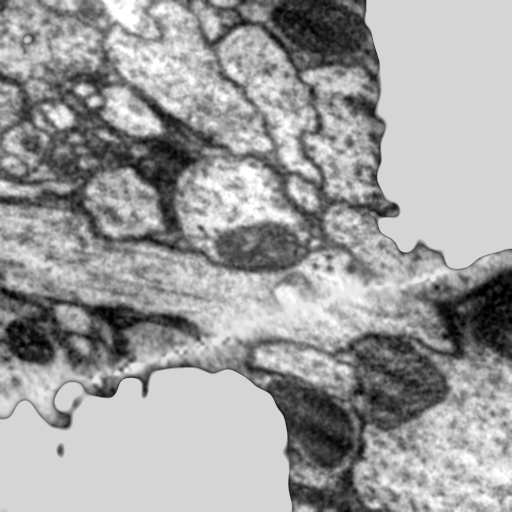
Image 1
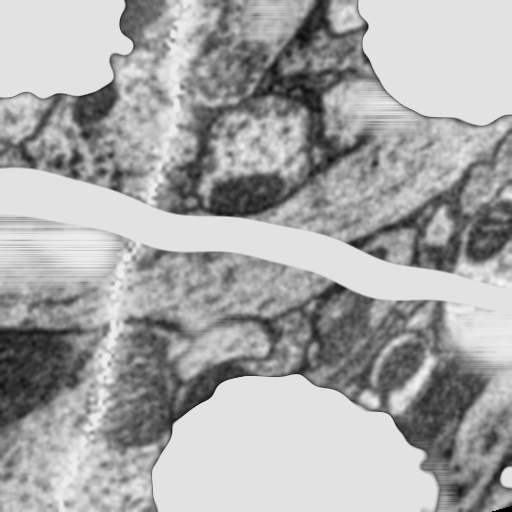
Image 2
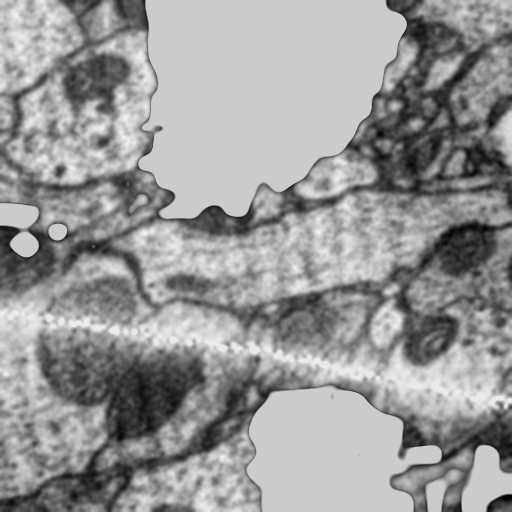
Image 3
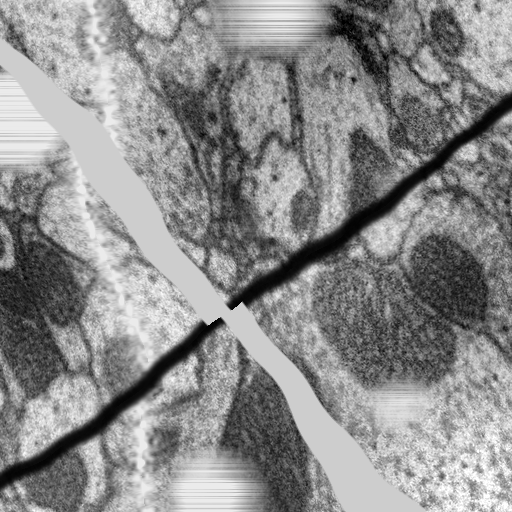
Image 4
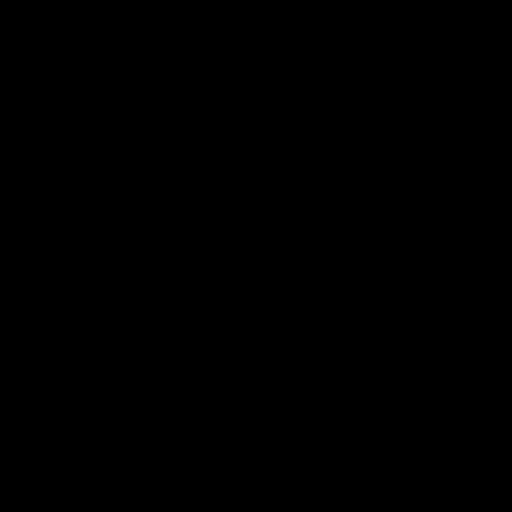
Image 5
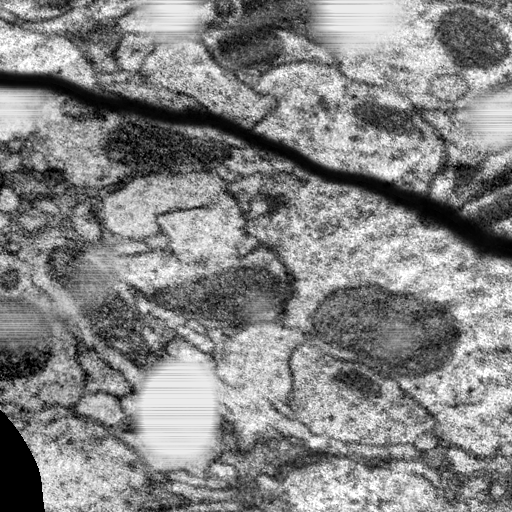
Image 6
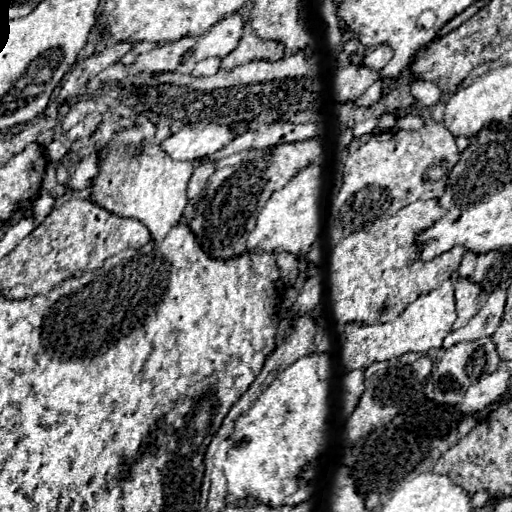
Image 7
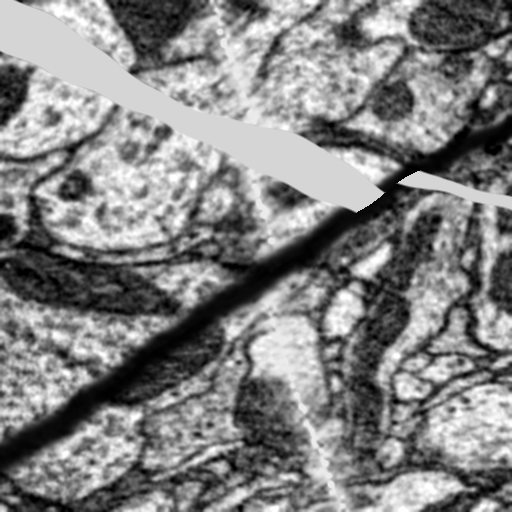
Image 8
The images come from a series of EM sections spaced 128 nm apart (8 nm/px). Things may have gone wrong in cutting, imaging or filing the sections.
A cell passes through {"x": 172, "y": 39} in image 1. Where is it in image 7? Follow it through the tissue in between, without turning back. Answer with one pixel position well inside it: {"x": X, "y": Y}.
{"x": 369, "y": 275}

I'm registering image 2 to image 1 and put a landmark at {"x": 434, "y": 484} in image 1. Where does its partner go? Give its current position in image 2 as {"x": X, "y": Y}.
{"x": 107, "y": 507}

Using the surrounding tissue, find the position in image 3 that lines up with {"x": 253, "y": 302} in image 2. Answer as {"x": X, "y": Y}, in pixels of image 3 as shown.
{"x": 210, "y": 289}

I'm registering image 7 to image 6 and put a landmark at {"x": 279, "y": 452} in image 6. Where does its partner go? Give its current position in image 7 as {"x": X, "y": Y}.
{"x": 68, "y": 160}

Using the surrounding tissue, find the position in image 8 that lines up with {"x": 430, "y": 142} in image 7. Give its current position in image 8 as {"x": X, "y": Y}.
{"x": 470, "y": 77}

